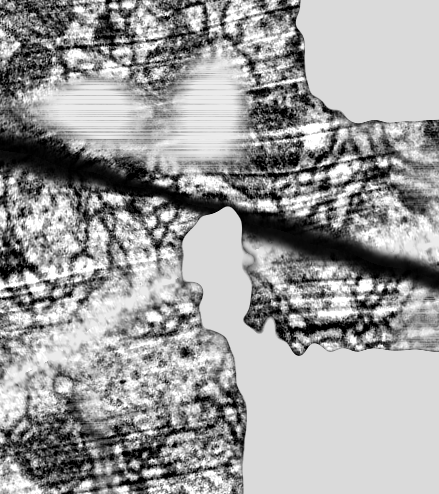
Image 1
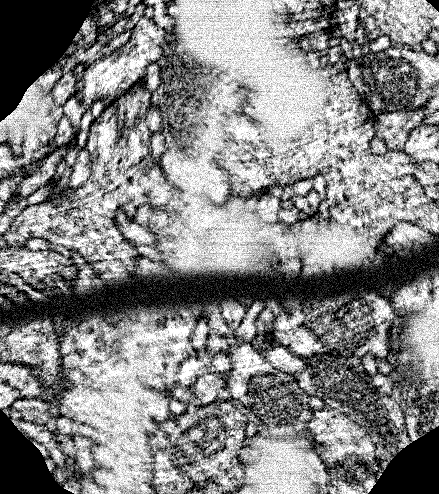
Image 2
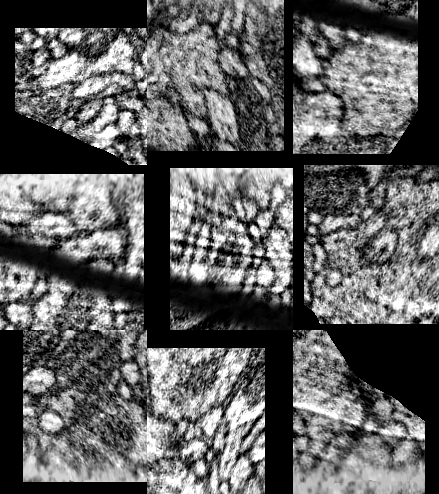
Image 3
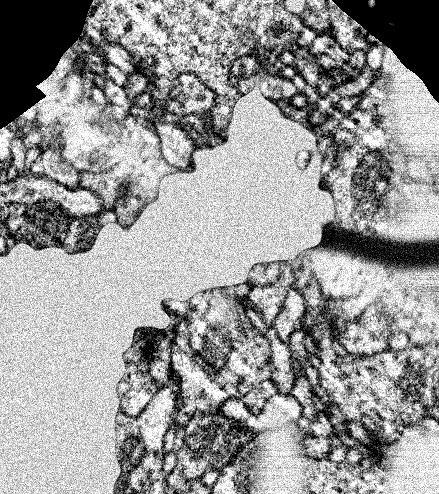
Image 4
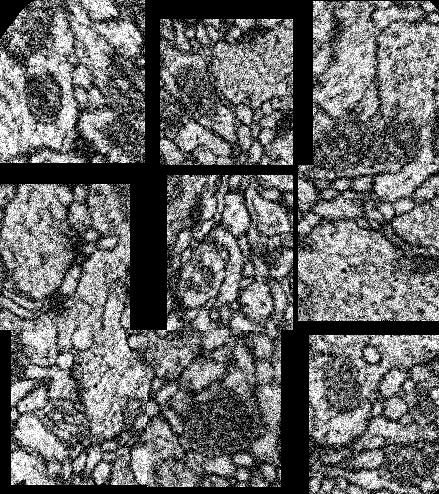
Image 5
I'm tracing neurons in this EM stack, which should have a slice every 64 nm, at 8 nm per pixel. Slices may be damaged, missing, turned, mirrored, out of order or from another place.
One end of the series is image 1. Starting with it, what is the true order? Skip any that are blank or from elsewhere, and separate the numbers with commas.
1, 2, 3, 5, 4

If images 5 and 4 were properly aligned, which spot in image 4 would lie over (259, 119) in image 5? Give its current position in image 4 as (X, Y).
(344, 446)

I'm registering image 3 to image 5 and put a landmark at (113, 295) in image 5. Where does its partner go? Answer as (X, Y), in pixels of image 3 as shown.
(282, 246)

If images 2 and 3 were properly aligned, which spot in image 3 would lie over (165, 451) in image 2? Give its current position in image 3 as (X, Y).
(166, 387)

